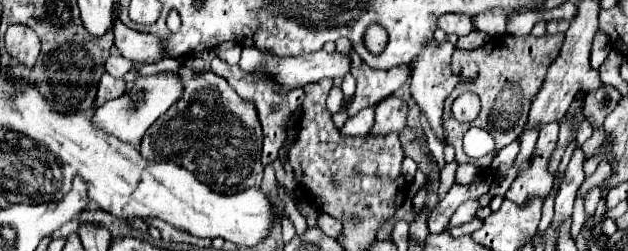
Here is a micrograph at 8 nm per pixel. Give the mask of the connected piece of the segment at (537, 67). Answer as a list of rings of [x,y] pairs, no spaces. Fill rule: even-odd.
[[[563,33],[557,35],[543,35],[543,37],[533,37],[533,35],[525,35],[525,37],[515,37],[515,35],[497,35],[491,37],[491,41],[487,41],[483,47],[473,49],[473,51],[455,51],[453,53],[453,61],[451,61],[451,69],[453,75],[459,73],[461,65],[465,65],[467,61],[475,61],[479,65],[479,77],[475,83],[459,83],[453,93],[449,93],[449,97],[445,99],[445,107],[443,107],[443,129],[445,129],[445,145],[453,145],[455,147],[455,161],[459,165],[463,163],[473,163],[481,175],[487,175],[491,169],[491,161],[495,157],[495,153],[509,145],[511,141],[515,141],[521,131],[527,125],[527,117],[529,117],[529,105],[533,101],[533,97],[537,95],[537,91],[541,89],[541,83],[545,79],[545,73],[549,69],[549,65],[557,59],[557,53],[563,45]],[[471,91],[477,93],[481,99],[481,111],[477,115],[477,119],[471,123],[475,127],[487,129],[491,133],[491,137],[495,139],[495,151],[481,157],[481,159],[469,159],[463,149],[461,149],[461,139],[465,135],[465,129],[471,125],[463,125],[459,121],[455,121],[453,113],[451,113],[451,101],[455,97],[459,97],[461,93]]]

